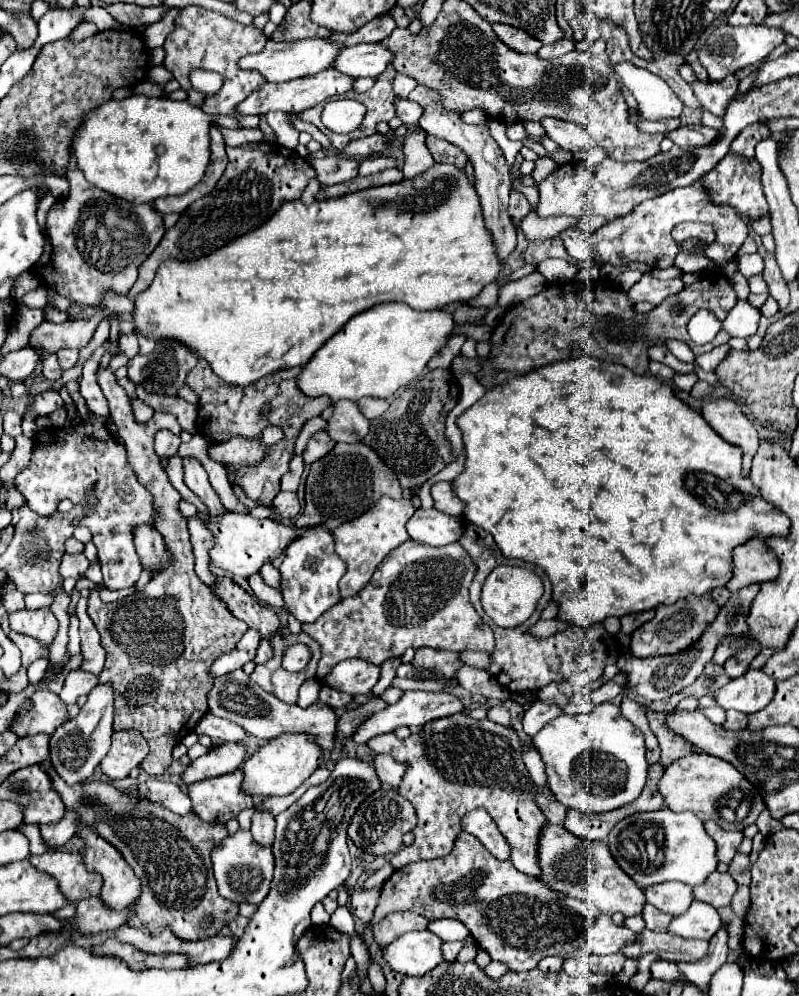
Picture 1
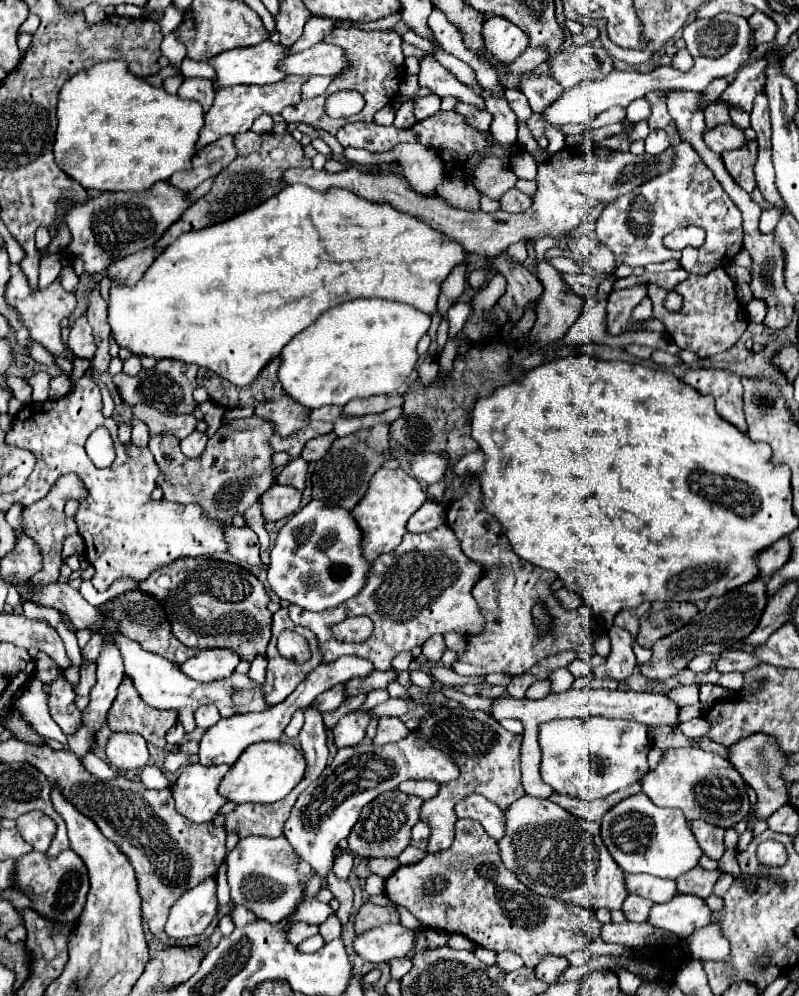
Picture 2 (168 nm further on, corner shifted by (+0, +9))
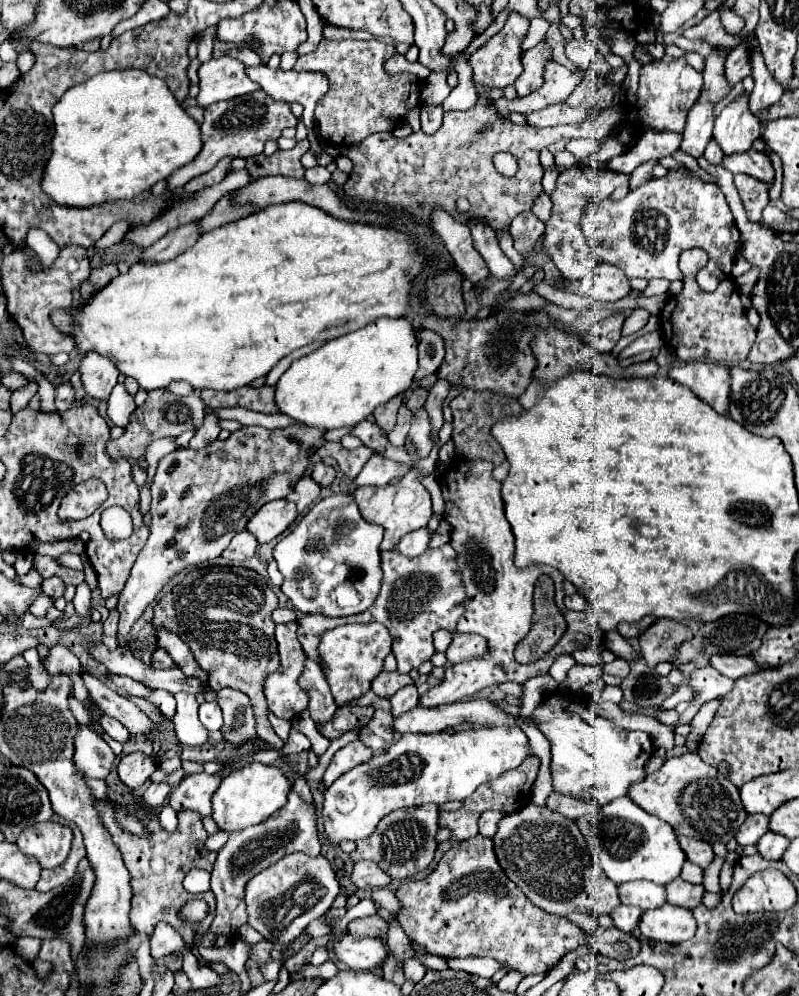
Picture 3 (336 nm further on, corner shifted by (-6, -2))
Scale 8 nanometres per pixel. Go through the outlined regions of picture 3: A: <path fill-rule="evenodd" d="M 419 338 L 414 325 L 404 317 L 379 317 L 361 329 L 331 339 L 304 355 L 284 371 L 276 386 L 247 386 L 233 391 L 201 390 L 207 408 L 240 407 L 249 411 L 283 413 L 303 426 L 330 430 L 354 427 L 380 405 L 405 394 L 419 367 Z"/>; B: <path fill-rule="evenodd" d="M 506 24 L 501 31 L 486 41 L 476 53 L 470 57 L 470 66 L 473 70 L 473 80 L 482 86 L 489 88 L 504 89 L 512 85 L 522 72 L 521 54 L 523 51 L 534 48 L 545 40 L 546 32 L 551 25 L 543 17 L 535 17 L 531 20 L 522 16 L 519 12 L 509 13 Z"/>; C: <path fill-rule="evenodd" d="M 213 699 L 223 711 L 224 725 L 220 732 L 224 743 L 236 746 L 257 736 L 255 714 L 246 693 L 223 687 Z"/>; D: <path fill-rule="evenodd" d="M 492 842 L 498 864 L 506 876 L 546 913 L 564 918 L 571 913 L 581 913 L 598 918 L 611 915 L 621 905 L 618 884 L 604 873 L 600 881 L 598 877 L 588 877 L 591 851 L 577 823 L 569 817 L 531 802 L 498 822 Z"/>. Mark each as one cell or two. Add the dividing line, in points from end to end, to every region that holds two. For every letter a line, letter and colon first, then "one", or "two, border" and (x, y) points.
A: two, border (275, 386), (275, 405), (281, 411)
B: two, border (530, 20), (527, 31), (521, 39), (521, 48), (523, 50)
C: one
D: one

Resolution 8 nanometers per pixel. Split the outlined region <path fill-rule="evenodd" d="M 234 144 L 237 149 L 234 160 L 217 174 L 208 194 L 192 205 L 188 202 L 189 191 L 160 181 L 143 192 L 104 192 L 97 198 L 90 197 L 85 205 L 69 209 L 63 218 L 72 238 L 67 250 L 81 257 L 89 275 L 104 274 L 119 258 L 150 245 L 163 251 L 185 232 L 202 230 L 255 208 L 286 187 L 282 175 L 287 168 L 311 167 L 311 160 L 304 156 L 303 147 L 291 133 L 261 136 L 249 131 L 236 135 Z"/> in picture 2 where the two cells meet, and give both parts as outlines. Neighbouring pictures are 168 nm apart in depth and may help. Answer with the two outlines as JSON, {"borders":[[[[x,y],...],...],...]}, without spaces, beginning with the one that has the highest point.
{"borders":[[[[249,131],[236,135],[234,144],[237,149],[234,160],[217,174],[208,194],[198,198],[177,222],[168,227],[166,233],[156,242],[157,249],[163,251],[185,232],[202,230],[218,222],[230,220],[279,194],[287,185],[282,179],[287,168],[311,167],[311,160],[304,156],[303,147],[291,133],[269,133],[261,136]]],[[[160,181],[143,192],[104,192],[97,198],[90,197],[85,205],[73,207],[65,213],[63,221],[69,226],[72,238],[67,250],[75,257],[81,257],[83,268],[89,275],[104,274],[113,261],[156,245],[168,227],[189,208],[188,192]]]]}

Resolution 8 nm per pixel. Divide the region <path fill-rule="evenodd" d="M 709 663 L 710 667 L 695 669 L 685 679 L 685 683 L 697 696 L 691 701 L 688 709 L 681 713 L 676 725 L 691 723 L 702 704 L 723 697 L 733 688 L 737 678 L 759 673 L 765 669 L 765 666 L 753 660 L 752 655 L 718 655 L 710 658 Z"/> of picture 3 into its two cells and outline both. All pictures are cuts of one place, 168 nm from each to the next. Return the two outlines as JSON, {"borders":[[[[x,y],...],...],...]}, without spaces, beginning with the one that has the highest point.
{"borders":[[[[718,655],[710,658],[709,663],[711,663],[714,670],[734,680],[739,677],[748,676],[749,674],[759,673],[765,669],[765,666],[757,664],[753,660],[752,655]]],[[[712,666],[695,669],[689,673],[685,683],[696,693],[686,711],[681,713],[676,725],[689,724],[698,713],[700,706],[707,701],[723,697],[733,688],[734,679],[714,670]]]]}

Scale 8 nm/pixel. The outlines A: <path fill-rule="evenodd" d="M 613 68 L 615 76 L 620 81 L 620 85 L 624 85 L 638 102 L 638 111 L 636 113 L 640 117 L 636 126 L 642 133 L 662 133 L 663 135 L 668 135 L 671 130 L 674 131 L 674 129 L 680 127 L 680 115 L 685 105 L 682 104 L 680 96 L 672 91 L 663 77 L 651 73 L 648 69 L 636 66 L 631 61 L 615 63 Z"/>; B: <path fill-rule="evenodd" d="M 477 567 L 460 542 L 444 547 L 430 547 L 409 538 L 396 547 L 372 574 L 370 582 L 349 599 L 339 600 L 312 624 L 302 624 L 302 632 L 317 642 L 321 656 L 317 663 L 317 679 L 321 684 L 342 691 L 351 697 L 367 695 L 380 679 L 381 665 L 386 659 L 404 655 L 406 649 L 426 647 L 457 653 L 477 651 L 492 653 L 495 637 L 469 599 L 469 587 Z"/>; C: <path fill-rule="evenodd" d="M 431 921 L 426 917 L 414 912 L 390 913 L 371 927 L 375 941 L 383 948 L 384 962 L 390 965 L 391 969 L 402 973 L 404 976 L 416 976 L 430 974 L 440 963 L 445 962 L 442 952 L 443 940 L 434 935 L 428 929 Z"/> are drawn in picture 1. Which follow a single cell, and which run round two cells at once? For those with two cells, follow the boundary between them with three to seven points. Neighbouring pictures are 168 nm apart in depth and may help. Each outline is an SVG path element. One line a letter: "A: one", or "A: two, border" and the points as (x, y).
A: two, border (640, 116), (648, 120), (658, 120), (671, 116), (679, 118)
B: two, border (379, 666), (363, 658), (352, 657), (344, 659), (338, 662), (320, 681)
C: two, border (427, 928), (410, 930), (382, 947)

